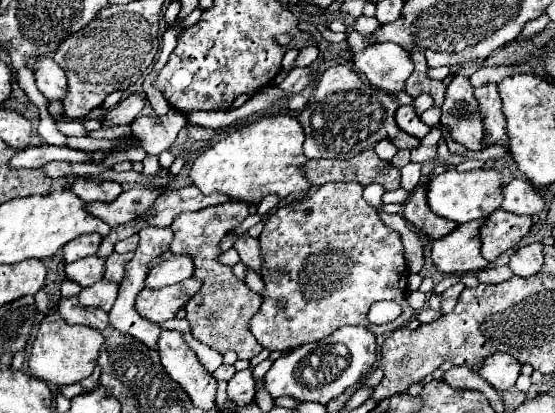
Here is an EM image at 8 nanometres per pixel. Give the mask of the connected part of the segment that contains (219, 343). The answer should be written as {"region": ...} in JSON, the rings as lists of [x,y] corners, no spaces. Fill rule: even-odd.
{"region":[[[230,201],[216,207],[206,207],[194,213],[180,213],[170,229],[174,231],[174,241],[170,243],[172,253],[186,253],[194,259],[196,273],[194,277],[202,281],[202,289],[188,301],[186,319],[192,327],[192,335],[218,353],[226,353],[228,349],[238,353],[238,359],[252,359],[262,351],[262,345],[254,341],[254,335],[248,329],[252,315],[260,309],[262,297],[254,293],[244,281],[234,277],[232,267],[226,267],[218,261],[218,243],[224,235],[236,229],[248,217],[248,203]]]}

